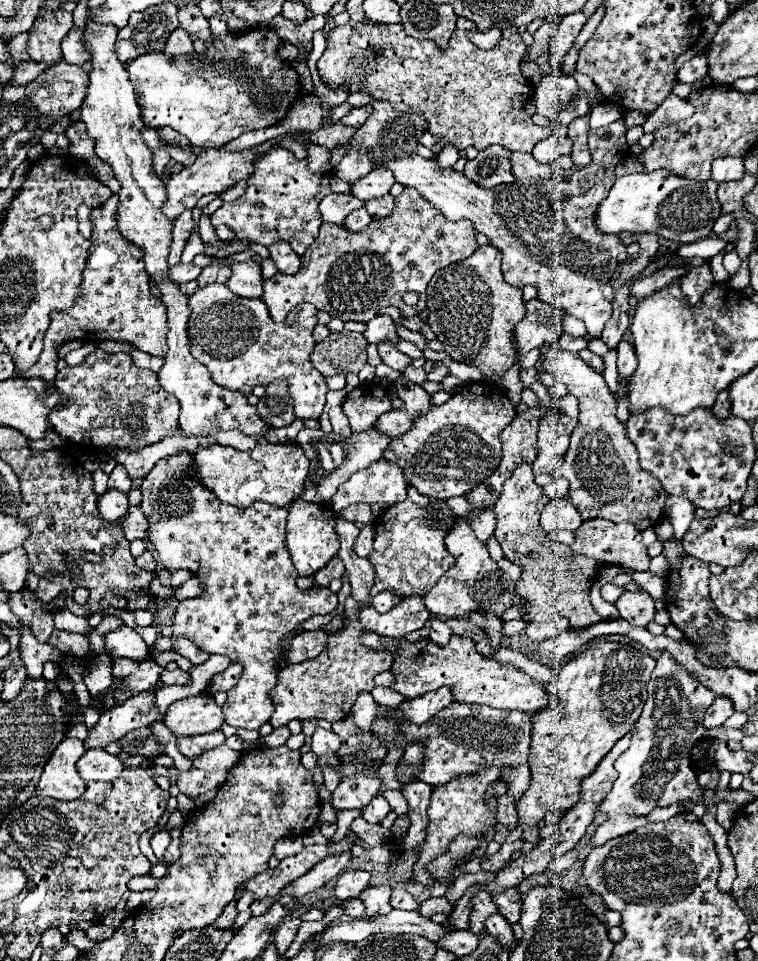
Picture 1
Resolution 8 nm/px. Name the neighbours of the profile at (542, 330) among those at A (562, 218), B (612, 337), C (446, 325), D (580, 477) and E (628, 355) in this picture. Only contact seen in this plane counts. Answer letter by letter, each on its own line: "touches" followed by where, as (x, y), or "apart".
A: touches (553, 305)
B: apart
C: touches (514, 331)
D: touches (548, 342)
E: apart

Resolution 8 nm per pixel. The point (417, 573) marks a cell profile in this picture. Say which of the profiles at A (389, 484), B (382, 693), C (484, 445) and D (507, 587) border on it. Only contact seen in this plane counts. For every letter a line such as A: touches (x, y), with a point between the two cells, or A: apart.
A: touches (402, 500)
B: apart
C: touches (426, 495)
D: touches (448, 553)

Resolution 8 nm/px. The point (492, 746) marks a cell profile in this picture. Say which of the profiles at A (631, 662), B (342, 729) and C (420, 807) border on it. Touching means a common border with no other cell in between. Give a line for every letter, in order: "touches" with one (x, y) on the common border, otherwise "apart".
A: touches (527, 758)
B: apart
C: touches (424, 781)

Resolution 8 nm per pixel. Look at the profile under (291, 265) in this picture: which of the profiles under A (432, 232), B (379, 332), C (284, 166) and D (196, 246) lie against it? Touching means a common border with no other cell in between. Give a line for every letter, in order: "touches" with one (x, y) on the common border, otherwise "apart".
A: touches (292, 273)
B: apart
C: touches (288, 243)
D: apart

